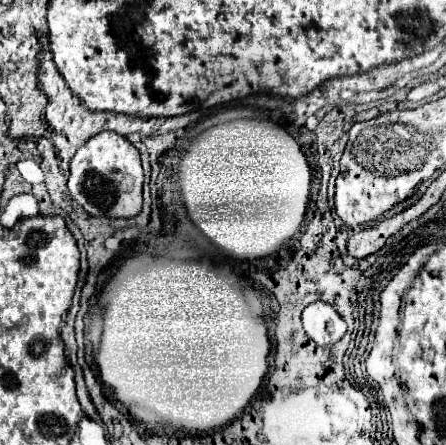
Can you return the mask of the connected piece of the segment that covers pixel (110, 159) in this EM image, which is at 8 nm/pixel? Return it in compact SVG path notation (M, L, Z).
M103 131L93 135L81 145L69 163L71 175L67 181L69 195L91 215L99 217L135 217L141 213L143 197L143 167L139 151L125 137L115 131Z

